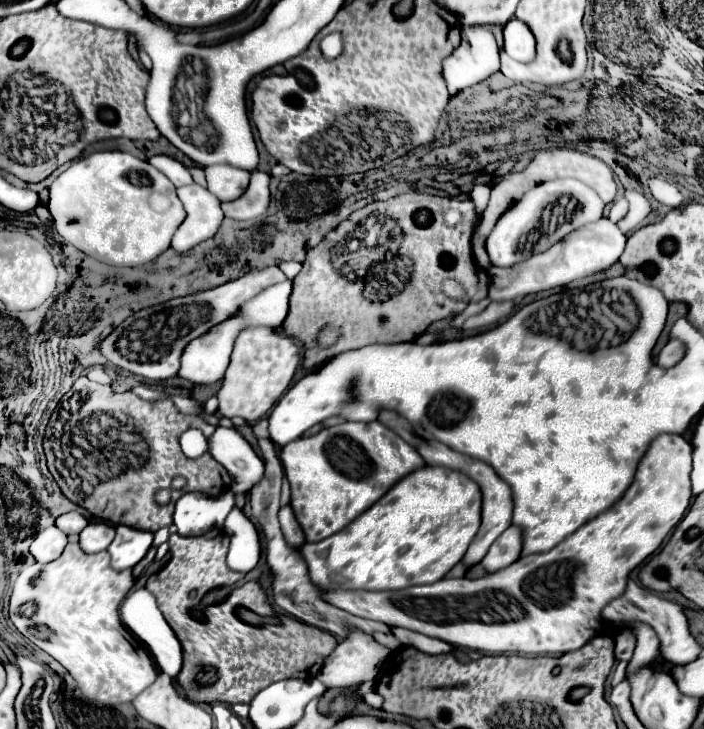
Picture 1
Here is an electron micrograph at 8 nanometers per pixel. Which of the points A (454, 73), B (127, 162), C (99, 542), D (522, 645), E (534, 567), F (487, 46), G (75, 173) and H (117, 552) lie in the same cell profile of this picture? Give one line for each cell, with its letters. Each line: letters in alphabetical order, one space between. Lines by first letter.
A F
B G
C
D E
H

